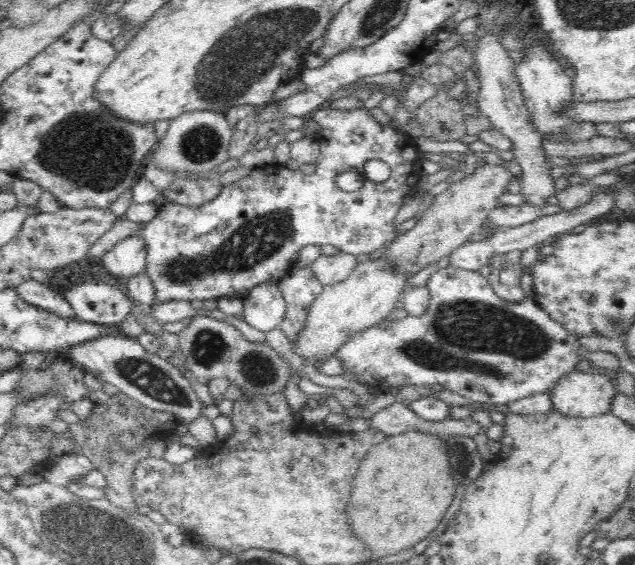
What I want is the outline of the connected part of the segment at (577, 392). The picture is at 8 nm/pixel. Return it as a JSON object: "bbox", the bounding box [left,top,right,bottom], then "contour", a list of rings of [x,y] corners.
{"bbox":[548,370,618,418],"contour":[[[575,370],[564,374],[548,393],[554,411],[566,416],[592,418],[611,412],[612,398],[618,392],[615,383],[606,375]]]}

